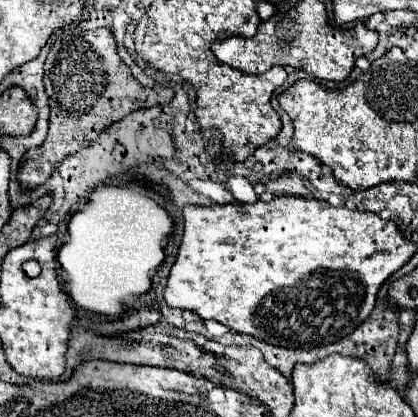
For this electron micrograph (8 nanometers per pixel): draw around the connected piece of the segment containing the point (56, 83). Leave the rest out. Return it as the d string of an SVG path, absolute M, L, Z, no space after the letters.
M65 25L55 31L53 45L45 61L43 83L51 105L49 133L45 143L29 149L21 161L19 183L27 189L43 185L61 159L93 143L95 137L111 123L131 111L169 103L175 95L169 87L145 87L131 75L131 69L117 55L117 43L109 27L81 31L73 25Z

